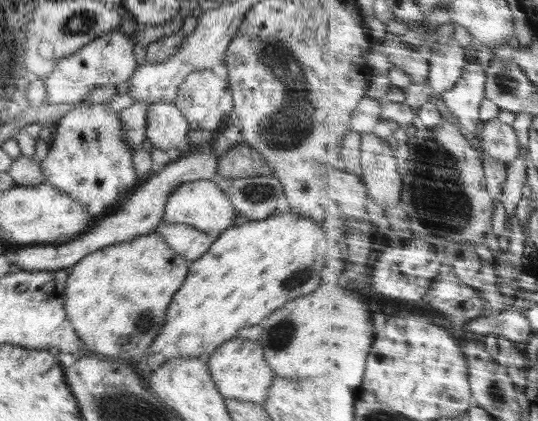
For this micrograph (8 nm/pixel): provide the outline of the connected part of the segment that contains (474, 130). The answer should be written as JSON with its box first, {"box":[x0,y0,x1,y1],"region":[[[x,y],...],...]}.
{"box":[444,54,488,136],"region":[[[476,54],[473,58],[474,61],[468,66],[468,72],[460,80],[460,84],[456,84],[452,92],[444,94],[448,106],[452,106],[454,110],[452,114],[460,118],[461,125],[471,136],[479,133],[483,126],[480,110],[487,98],[488,84],[488,71],[482,68]]]}

